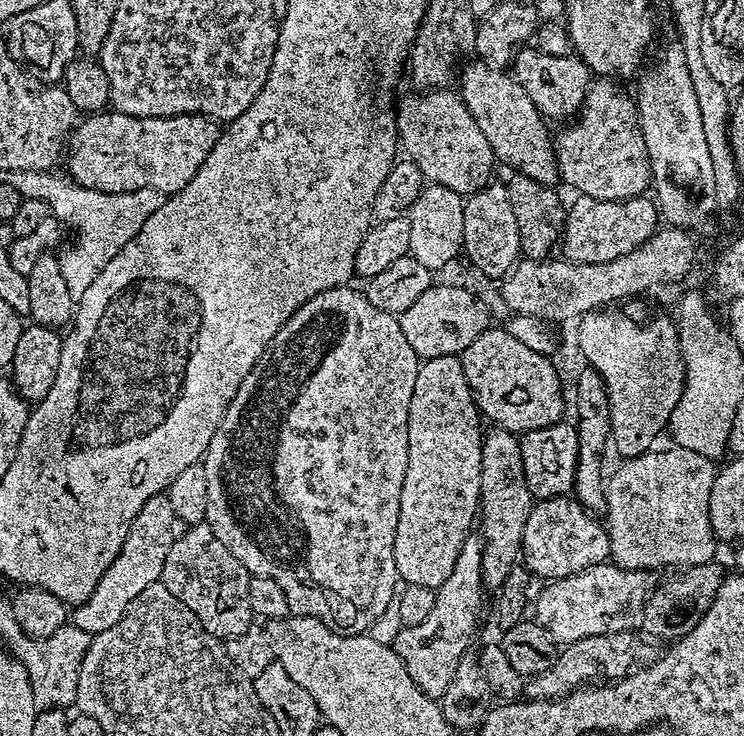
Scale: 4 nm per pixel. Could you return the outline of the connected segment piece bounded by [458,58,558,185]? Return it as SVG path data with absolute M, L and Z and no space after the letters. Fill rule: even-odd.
M478 58L473 59L473 64L467 64L463 65L458 76L458 95L470 110L474 122L478 122L478 130L486 134L486 142L490 142L490 150L496 155L497 161L512 168L508 170L513 173L534 178L534 182L555 185L558 171L554 136L551 131L548 133L549 125L534 102L530 102L526 90L518 86L515 76L492 68Z

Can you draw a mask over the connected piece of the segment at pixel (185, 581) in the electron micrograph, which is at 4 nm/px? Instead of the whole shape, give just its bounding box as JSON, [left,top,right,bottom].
[159,522,254,642]

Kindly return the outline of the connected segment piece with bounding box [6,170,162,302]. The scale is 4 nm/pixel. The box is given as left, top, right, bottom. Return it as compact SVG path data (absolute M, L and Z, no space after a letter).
M26 170L25 172L7 173L6 180L18 190L25 200L38 198L48 204L48 211L60 221L65 229L76 231L76 241L60 256L62 278L66 278L66 287L70 290L70 298L79 302L82 294L86 294L86 286L94 282L100 273L122 250L122 246L129 244L141 226L158 210L162 202L161 193L152 188L143 188L133 192L99 192L76 183L71 176L61 174L55 176L55 171L39 172Z

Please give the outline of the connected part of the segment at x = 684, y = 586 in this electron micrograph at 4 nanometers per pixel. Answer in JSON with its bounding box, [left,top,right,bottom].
[643,562,725,642]

